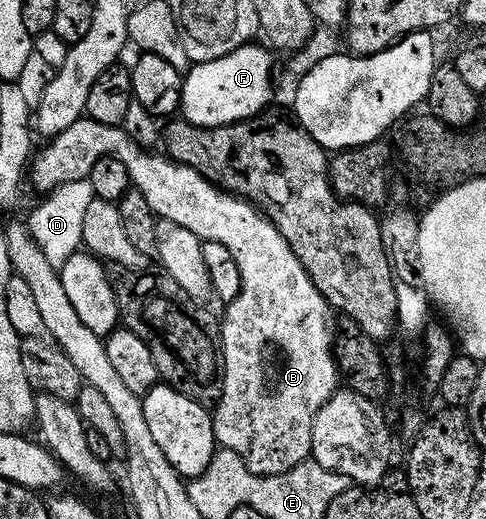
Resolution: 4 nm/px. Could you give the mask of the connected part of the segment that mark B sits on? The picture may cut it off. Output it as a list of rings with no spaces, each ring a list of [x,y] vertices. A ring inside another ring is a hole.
[[[83,116],[46,142],[49,143],[32,155],[27,166],[28,181],[33,181],[35,189],[50,192],[65,182],[88,179],[95,160],[112,156],[127,168],[130,183],[143,192],[143,196],[147,196],[147,204],[151,204],[158,219],[179,224],[187,228],[187,232],[195,232],[202,242],[218,242],[231,252],[239,268],[241,290],[224,307],[225,319],[221,322],[219,333],[223,363],[221,398],[211,414],[216,445],[238,454],[245,467],[256,474],[282,474],[306,461],[312,448],[312,424],[316,413],[339,389],[337,360],[331,349],[335,342],[335,330],[329,327],[329,303],[319,288],[315,288],[311,276],[307,276],[303,264],[299,264],[295,252],[291,252],[287,240],[283,240],[275,224],[253,203],[214,186],[195,168],[174,162],[164,153],[153,154],[157,152],[138,146],[120,126],[99,124]]]

